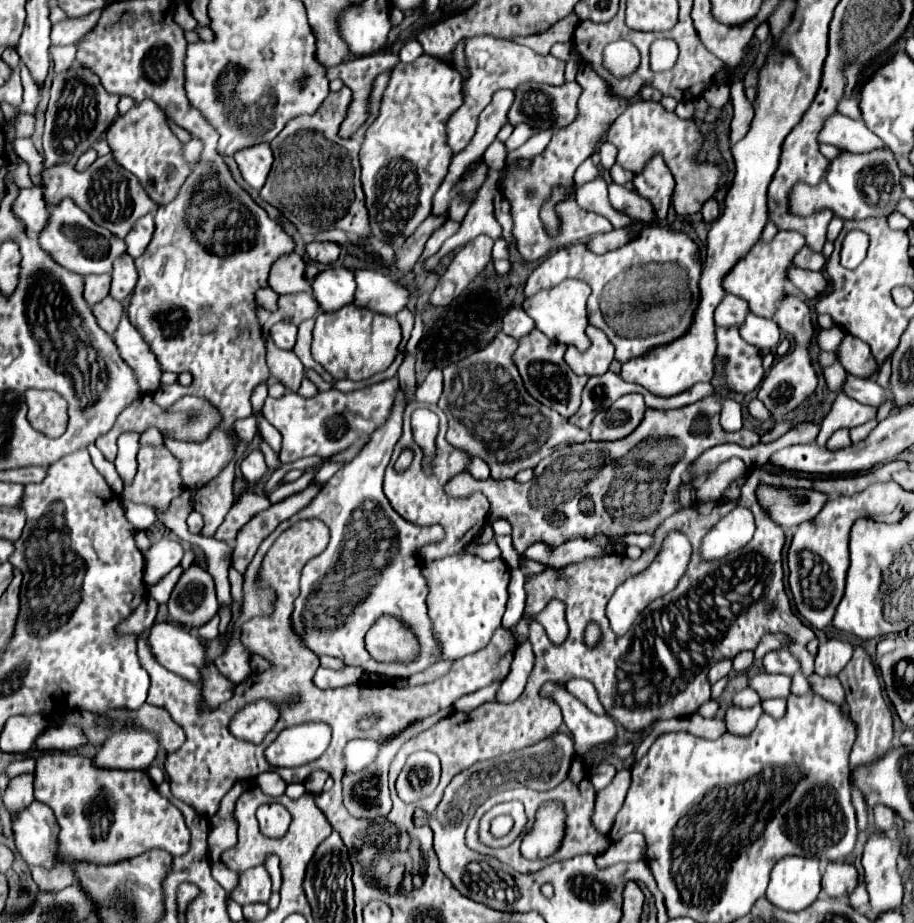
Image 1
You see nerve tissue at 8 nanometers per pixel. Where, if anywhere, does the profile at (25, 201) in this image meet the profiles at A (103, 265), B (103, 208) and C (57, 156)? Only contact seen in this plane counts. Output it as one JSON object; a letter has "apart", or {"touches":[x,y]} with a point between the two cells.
{"A":{"touches":[46,222]},"B":{"touches":[43,197]},"C":"apart"}

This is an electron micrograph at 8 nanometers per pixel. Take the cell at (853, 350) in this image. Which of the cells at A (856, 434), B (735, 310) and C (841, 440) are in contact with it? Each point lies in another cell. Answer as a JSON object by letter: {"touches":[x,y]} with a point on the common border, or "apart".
{"A":"apart","B":"apart","C":"apart"}

